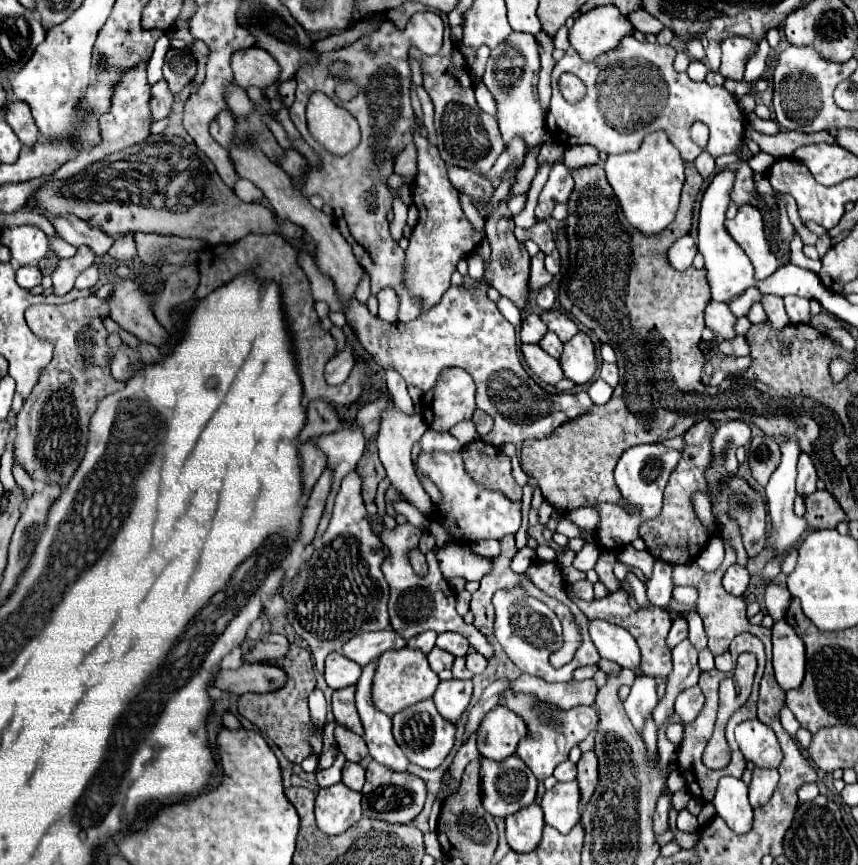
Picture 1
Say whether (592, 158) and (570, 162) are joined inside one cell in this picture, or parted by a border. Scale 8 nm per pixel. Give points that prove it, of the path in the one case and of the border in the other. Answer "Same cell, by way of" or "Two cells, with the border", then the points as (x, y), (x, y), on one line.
Same cell, by way of (581, 158)

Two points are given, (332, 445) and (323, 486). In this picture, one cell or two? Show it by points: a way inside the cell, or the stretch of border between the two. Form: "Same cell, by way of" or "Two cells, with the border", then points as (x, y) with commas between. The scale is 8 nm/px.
Two cells, with the border (326, 514), (326, 502), (328, 496), (331, 494), (332, 484), (334, 481), (334, 469), (327, 467)

